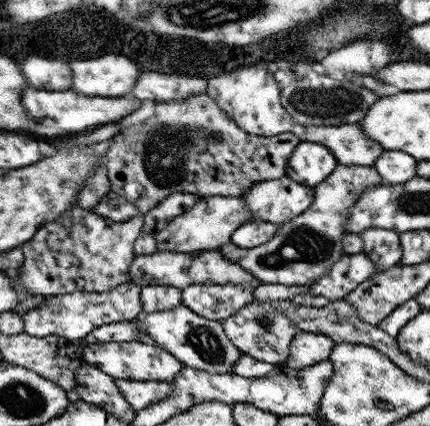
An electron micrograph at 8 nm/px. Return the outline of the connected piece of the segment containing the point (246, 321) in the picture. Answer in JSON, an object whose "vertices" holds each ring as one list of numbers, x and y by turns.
{"vertices":[[254,299,243,306,236,314,225,318,222,323,226,336,243,352,244,357,262,363,273,365,284,364,290,356,290,342,301,330,296,321,286,317,282,311,278,311,272,301,258,301]]}

